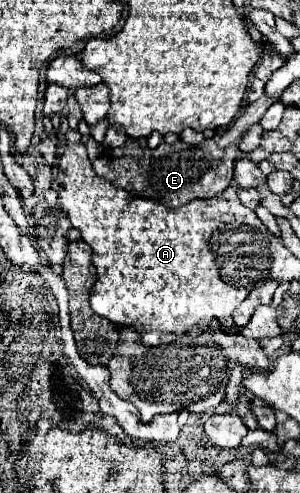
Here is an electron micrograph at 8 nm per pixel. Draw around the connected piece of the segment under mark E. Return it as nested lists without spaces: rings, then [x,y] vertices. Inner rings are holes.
[[[264,94],[254,104],[250,104],[228,130],[224,130],[222,134],[216,134],[210,140],[204,140],[198,146],[192,146],[192,144],[178,140],[174,144],[162,142],[158,148],[152,150],[152,148],[148,148],[144,138],[142,140],[128,138],[122,148],[116,148],[116,150],[102,154],[100,158],[96,158],[92,162],[92,166],[100,176],[110,180],[112,184],[118,184],[120,188],[134,192],[142,198],[156,200],[168,208],[178,208],[194,198],[212,198],[232,184],[234,160],[240,154],[238,142],[242,138],[242,132],[248,126],[260,122],[262,114],[274,102],[278,102],[278,98]]]

